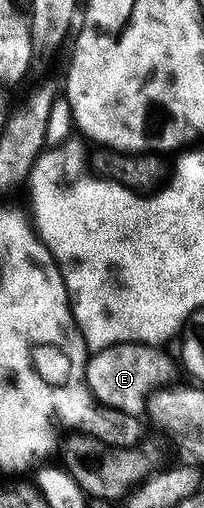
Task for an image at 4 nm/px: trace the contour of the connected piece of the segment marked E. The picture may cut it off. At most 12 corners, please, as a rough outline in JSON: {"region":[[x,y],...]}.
{"region":[[137,342],[96,350],[85,382],[109,409],[137,415],[179,365]]}

